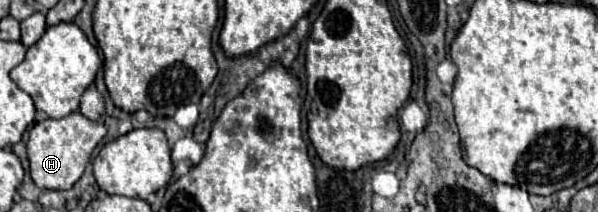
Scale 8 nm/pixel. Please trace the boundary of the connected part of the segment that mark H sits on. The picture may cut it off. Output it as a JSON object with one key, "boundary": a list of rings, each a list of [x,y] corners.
{"boundary":[[[79,111],[63,117],[63,119],[43,119],[37,121],[29,129],[27,141],[27,157],[31,163],[31,177],[37,187],[41,189],[69,189],[73,187],[83,171],[85,165],[91,161],[93,149],[105,137],[107,129],[103,123],[85,119]]]}

